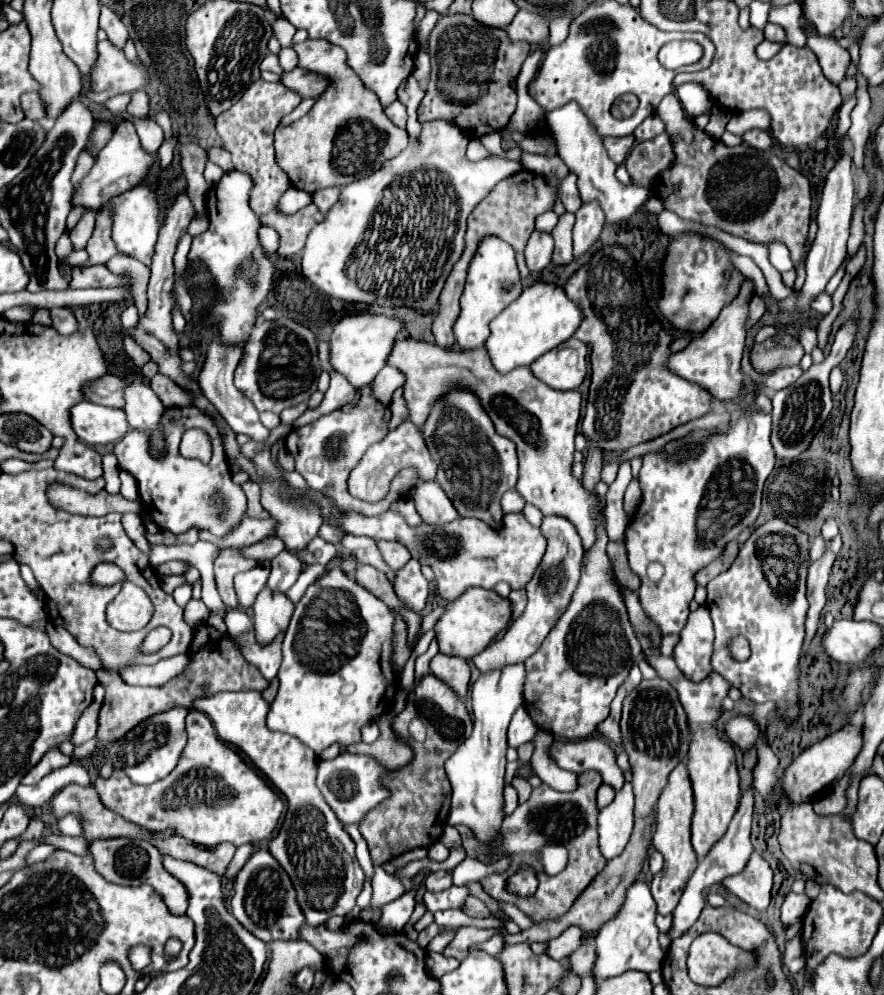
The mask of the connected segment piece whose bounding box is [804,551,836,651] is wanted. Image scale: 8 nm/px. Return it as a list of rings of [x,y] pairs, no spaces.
[[[826,551],[818,561],[814,561],[810,567],[808,567],[808,581],[806,581],[806,595],[808,595],[808,603],[810,603],[810,609],[808,609],[808,617],[806,617],[806,641],[804,641],[804,651],[808,649],[808,643],[810,639],[814,637],[816,633],[816,627],[818,627],[818,619],[820,619],[820,613],[822,613],[822,607],[826,603],[826,583],[828,583],[828,575],[830,575],[830,569],[832,569],[832,563],[834,563],[836,555],[832,551]]]

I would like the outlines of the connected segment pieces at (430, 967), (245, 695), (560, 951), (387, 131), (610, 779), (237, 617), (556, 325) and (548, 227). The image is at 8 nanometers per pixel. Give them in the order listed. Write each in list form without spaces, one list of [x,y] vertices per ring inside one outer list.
[[[432,951],[426,953],[426,971],[428,971],[434,979],[440,979],[444,973],[456,969],[460,963],[461,962],[456,961],[456,959],[448,959],[448,957],[440,955],[440,953],[432,953]]]
[[[258,691],[218,693],[208,699],[198,699],[194,707],[212,719],[214,729],[224,743],[236,745],[246,753],[268,781],[286,797],[284,821],[278,835],[270,839],[268,851],[288,873],[306,923],[320,925],[332,915],[346,915],[356,905],[356,897],[362,891],[364,871],[356,859],[354,841],[342,829],[338,817],[316,787],[318,757],[314,751],[300,745],[292,735],[266,729],[270,703],[266,703]]]
[[[570,927],[560,935],[560,937],[556,937],[556,939],[552,939],[552,941],[548,941],[548,955],[552,957],[552,959],[562,959],[562,957],[568,957],[574,949],[572,949],[572,937],[570,937]]]
[[[284,17],[272,21],[272,35],[280,45],[294,47],[300,59],[298,67],[322,73],[332,79],[332,83],[304,117],[292,125],[278,127],[278,133],[274,133],[276,163],[290,177],[292,185],[306,193],[316,193],[324,187],[344,187],[372,175],[384,161],[396,157],[410,145],[406,129],[396,129],[396,125],[388,121],[378,97],[366,89],[360,77],[348,67],[344,49],[324,39],[306,39],[294,45],[294,33],[296,27],[284,21]]]
[[[600,739],[554,741],[550,755],[562,769],[572,773],[582,773],[588,769],[598,771],[604,777],[604,783],[612,785],[614,791],[620,791],[626,783],[624,773],[616,765],[612,747]]]
[[[230,609],[226,619],[224,619],[226,627],[228,627],[228,635],[236,637],[236,635],[244,635],[252,629],[252,617],[242,611],[242,609]]]
[[[536,281],[530,287],[526,287],[508,309],[504,309],[492,323],[490,323],[490,337],[484,343],[488,357],[500,373],[508,373],[516,367],[534,363],[540,355],[548,353],[550,349],[564,343],[568,337],[574,335],[574,331],[582,323],[582,311],[578,305],[572,305],[572,301],[566,297],[564,289]]]
[[[548,211],[536,219],[536,229],[550,233],[556,227],[556,223],[558,223],[558,215],[554,211]]]

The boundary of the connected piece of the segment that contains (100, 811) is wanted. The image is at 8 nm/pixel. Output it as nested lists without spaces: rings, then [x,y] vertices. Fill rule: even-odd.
[[[66,785],[60,793],[56,793],[50,801],[50,807],[52,807],[52,815],[56,819],[62,819],[64,815],[76,815],[82,823],[82,835],[88,839],[88,841],[94,841],[94,839],[110,839],[110,837],[144,837],[144,829],[140,829],[138,825],[132,825],[128,823],[124,817],[120,817],[118,813],[112,813],[110,809],[106,809],[98,797],[98,793],[90,791],[88,787],[82,787],[82,785]]]

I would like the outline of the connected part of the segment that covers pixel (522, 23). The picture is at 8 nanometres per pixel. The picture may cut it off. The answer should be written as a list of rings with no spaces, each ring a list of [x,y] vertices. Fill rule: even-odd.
[[[520,9],[514,21],[508,25],[508,37],[512,41],[528,41],[528,43],[544,43],[548,39],[550,17],[540,13],[530,13],[528,9]]]

